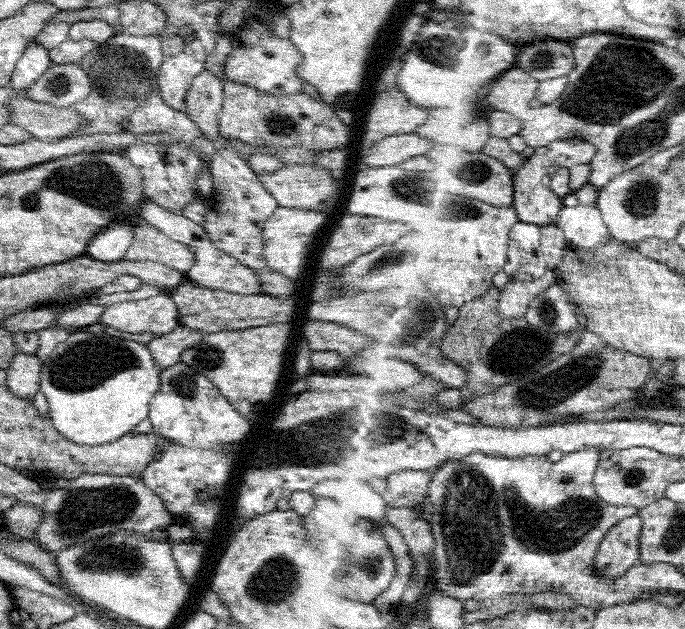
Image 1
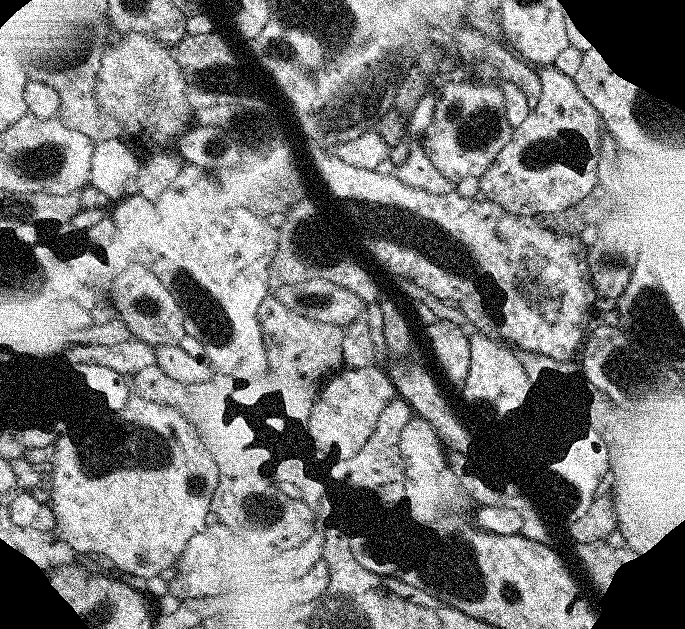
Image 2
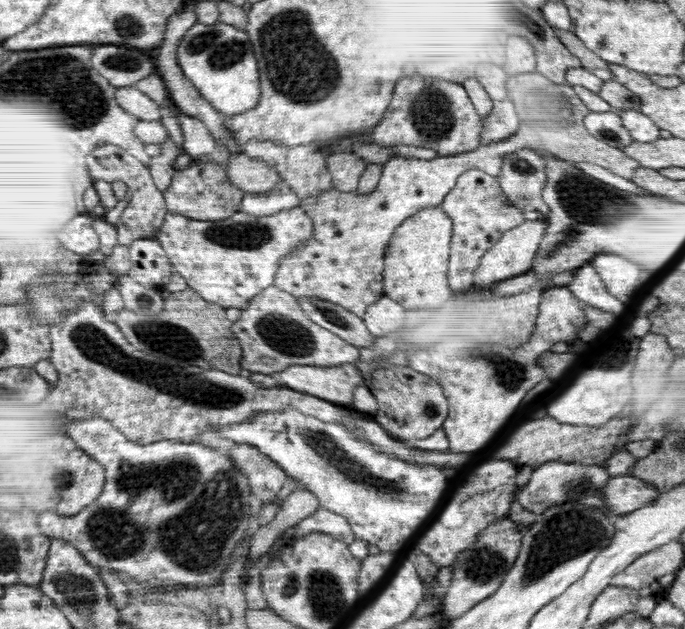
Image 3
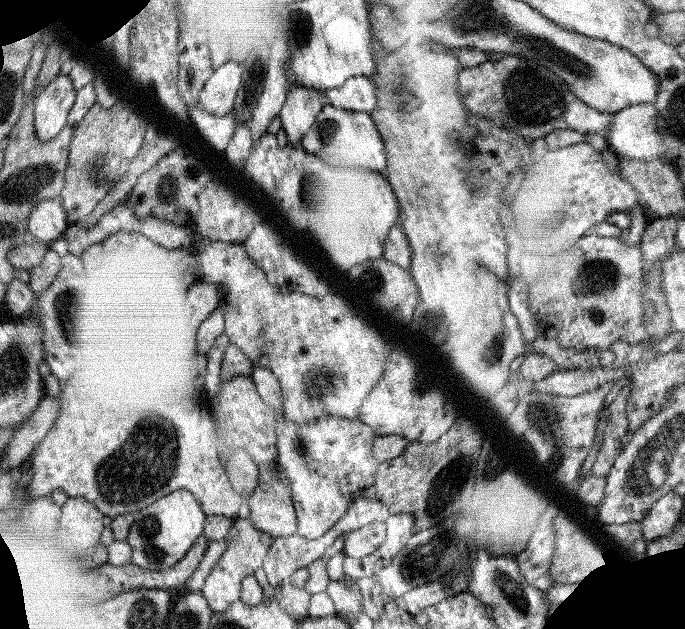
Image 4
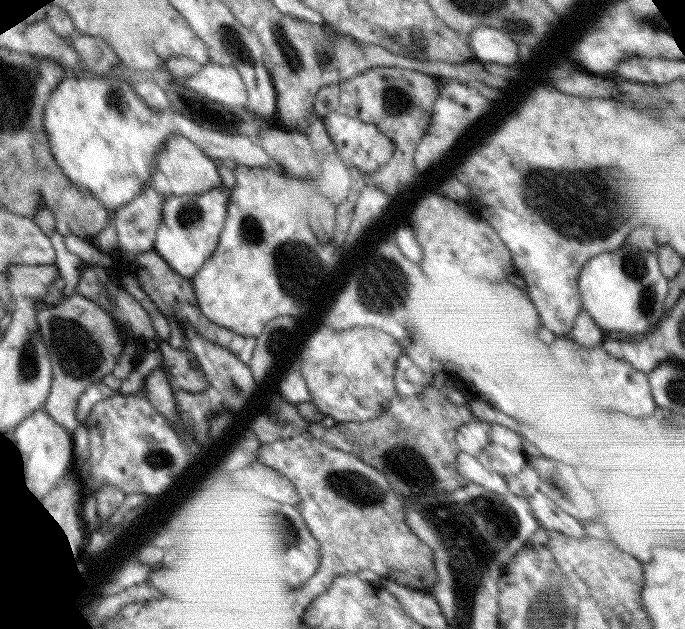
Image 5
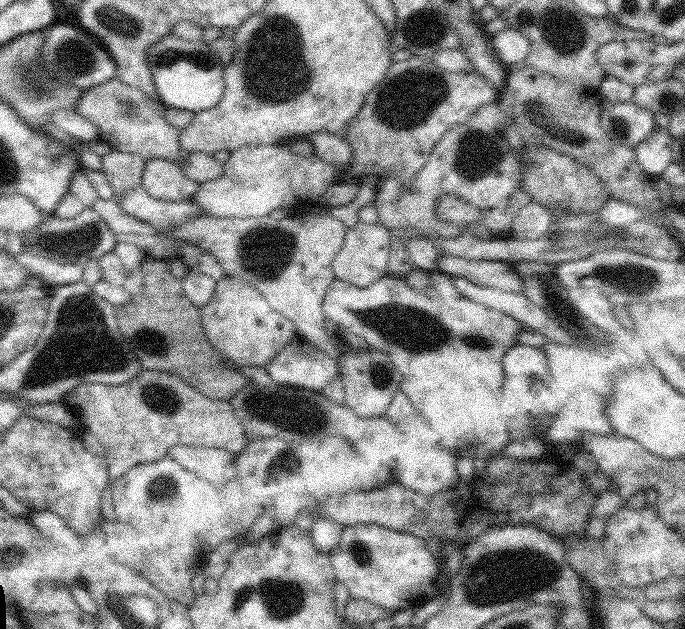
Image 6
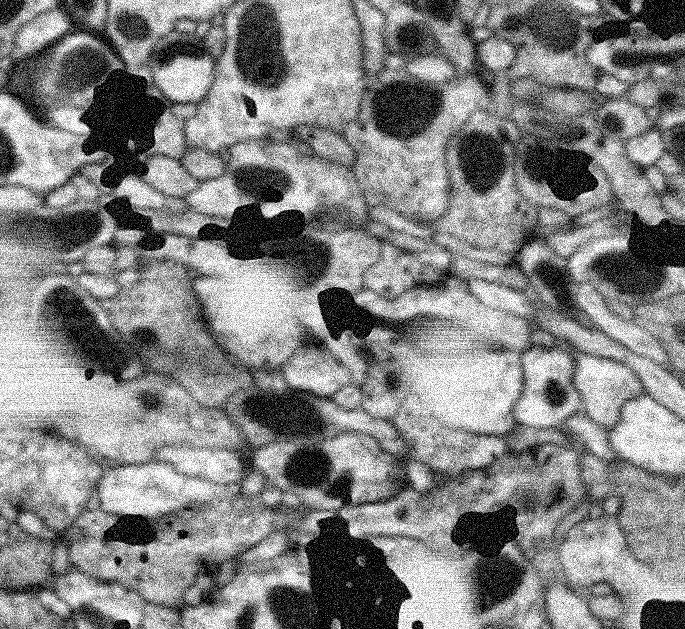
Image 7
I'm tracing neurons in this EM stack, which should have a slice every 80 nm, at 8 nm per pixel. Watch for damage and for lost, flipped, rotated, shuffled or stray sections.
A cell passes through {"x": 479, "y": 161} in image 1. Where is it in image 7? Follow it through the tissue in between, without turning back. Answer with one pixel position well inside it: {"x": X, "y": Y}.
{"x": 167, "y": 173}

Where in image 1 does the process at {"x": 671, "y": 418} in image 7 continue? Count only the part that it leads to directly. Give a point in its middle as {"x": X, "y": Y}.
{"x": 98, "y": 388}

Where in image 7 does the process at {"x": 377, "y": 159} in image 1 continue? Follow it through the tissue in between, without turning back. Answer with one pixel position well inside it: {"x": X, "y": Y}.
{"x": 204, "y": 164}

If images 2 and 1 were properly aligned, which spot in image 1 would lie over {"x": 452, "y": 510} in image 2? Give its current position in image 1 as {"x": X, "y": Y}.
{"x": 146, "y": 234}

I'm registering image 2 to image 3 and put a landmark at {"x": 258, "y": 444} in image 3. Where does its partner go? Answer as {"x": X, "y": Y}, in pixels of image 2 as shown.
{"x": 330, "y": 164}

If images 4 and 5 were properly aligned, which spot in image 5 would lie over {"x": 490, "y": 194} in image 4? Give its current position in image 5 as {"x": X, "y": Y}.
{"x": 166, "y": 394}

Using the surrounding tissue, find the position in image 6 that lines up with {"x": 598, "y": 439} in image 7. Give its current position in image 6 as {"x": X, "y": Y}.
{"x": 613, "y": 424}

